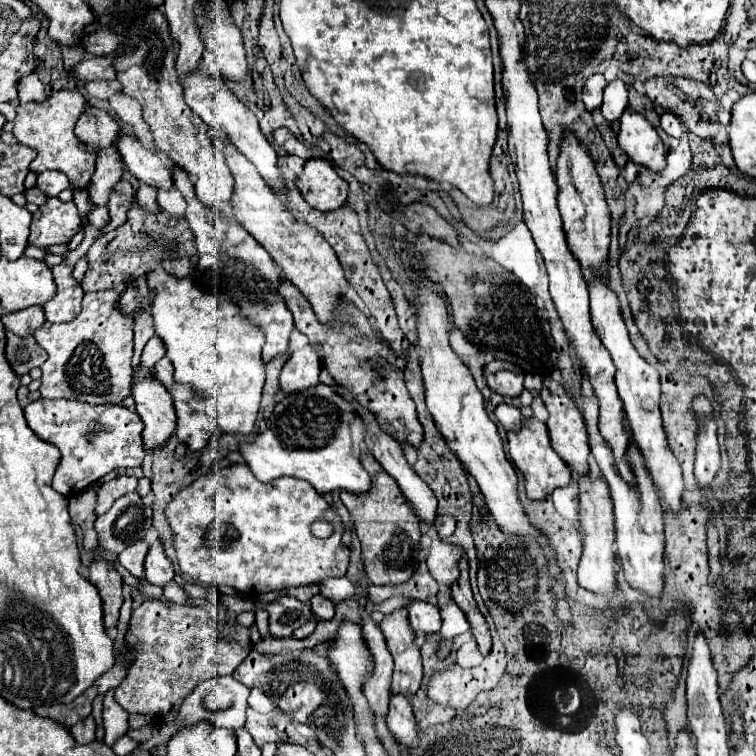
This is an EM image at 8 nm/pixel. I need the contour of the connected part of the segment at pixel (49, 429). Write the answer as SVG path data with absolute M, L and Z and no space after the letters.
M40 398L24 408L28 426L46 442L62 452L52 488L66 498L78 496L90 484L116 468L142 466L146 452L142 450L144 424L140 416L126 406L92 406L76 400L46 400Z

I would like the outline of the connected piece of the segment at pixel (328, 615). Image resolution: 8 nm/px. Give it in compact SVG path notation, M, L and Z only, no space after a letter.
M316 594L310 602L312 602L312 612L314 612L320 620L332 620L332 618L334 618L334 604L332 604L328 598Z

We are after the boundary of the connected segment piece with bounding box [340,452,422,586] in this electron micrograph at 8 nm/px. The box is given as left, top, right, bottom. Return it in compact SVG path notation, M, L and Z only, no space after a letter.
M370 452L362 454L362 466L370 472L372 478L370 492L362 492L362 496L340 492L340 498L348 508L354 530L362 542L362 562L366 576L372 584L378 586L408 582L418 564L418 540L422 536L420 520L418 516L414 516L414 508L410 508L410 504L402 500L402 490L398 488L398 484L394 484L394 478L386 476L386 472L382 472L382 468L374 464Z

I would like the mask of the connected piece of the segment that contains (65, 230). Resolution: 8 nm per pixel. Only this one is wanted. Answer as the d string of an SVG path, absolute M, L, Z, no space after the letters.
M48 198L40 210L42 218L30 224L30 244L42 248L52 244L68 244L80 230L80 216L74 200L62 202L58 198Z

